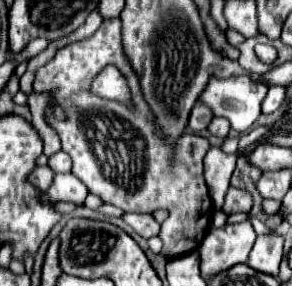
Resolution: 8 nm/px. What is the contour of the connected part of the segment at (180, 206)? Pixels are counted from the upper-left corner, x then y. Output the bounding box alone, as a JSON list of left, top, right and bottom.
[32,18,212,258]

